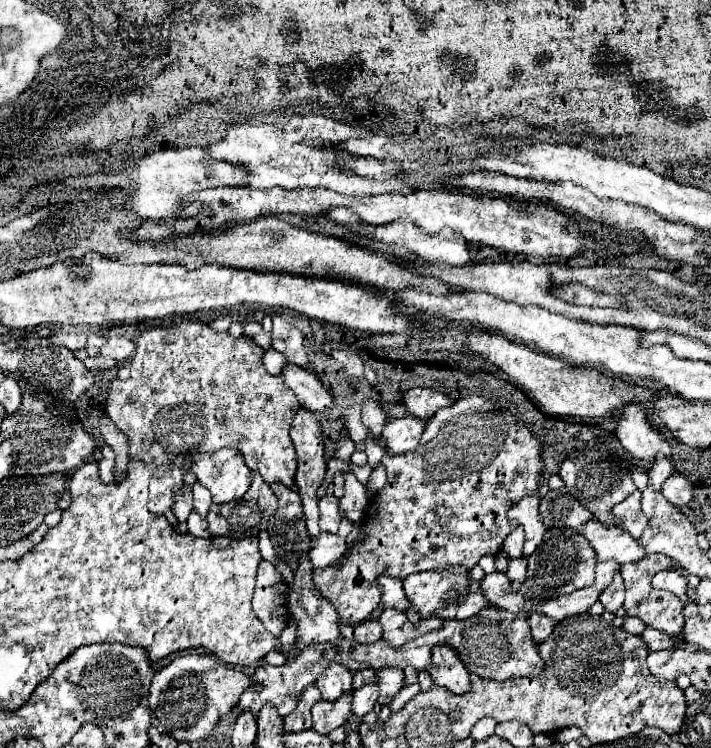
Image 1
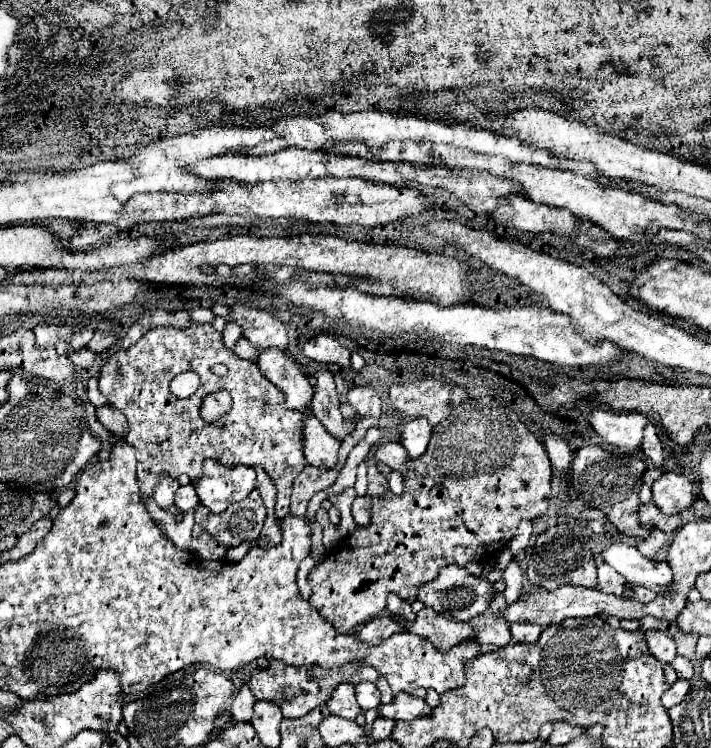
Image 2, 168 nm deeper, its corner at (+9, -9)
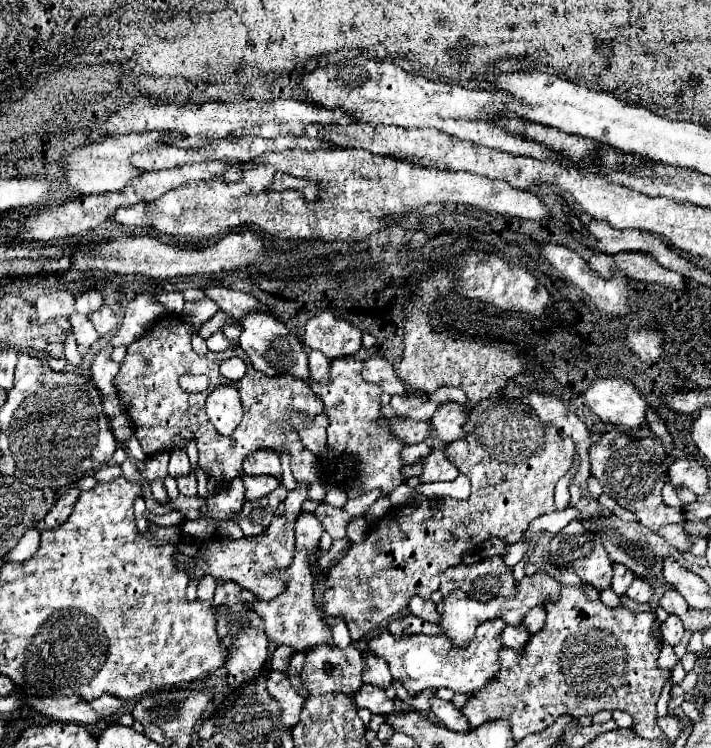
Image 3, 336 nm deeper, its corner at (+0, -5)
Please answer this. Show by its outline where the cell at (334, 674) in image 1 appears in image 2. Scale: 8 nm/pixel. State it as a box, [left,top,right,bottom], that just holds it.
[327,684,363,720]

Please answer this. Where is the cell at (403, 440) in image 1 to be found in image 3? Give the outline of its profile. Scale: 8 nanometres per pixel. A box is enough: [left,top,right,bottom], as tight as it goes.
[430,402,468,444]

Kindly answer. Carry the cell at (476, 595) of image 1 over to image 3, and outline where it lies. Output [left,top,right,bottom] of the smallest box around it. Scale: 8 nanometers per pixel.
[500,626,530,648]

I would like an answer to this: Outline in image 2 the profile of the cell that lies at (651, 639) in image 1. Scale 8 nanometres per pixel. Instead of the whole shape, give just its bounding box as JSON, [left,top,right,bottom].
[647,630,677,664]

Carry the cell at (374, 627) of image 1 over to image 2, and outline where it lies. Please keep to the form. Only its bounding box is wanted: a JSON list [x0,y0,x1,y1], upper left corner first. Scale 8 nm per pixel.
[357,616,405,644]

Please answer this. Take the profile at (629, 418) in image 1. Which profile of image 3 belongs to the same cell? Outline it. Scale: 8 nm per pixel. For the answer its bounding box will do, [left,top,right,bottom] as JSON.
[584,380,646,430]

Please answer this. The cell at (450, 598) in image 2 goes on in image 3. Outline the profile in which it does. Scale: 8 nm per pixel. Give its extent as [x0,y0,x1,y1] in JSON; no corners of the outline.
[440,558,516,602]

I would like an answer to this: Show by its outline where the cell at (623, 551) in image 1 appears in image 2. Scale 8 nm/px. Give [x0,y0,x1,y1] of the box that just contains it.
[601,542,673,594]

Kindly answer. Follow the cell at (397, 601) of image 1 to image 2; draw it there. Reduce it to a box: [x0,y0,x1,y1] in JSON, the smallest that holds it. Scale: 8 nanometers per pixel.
[387,594,415,622]

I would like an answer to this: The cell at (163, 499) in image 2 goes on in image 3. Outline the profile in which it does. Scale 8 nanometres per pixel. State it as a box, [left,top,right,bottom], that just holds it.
[168,448,190,478]

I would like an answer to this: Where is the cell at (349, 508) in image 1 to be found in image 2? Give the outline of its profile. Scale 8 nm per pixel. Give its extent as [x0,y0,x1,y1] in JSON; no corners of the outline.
[303,414,341,468]

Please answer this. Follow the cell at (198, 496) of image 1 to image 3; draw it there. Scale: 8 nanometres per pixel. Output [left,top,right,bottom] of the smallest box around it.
[176,472,198,496]

